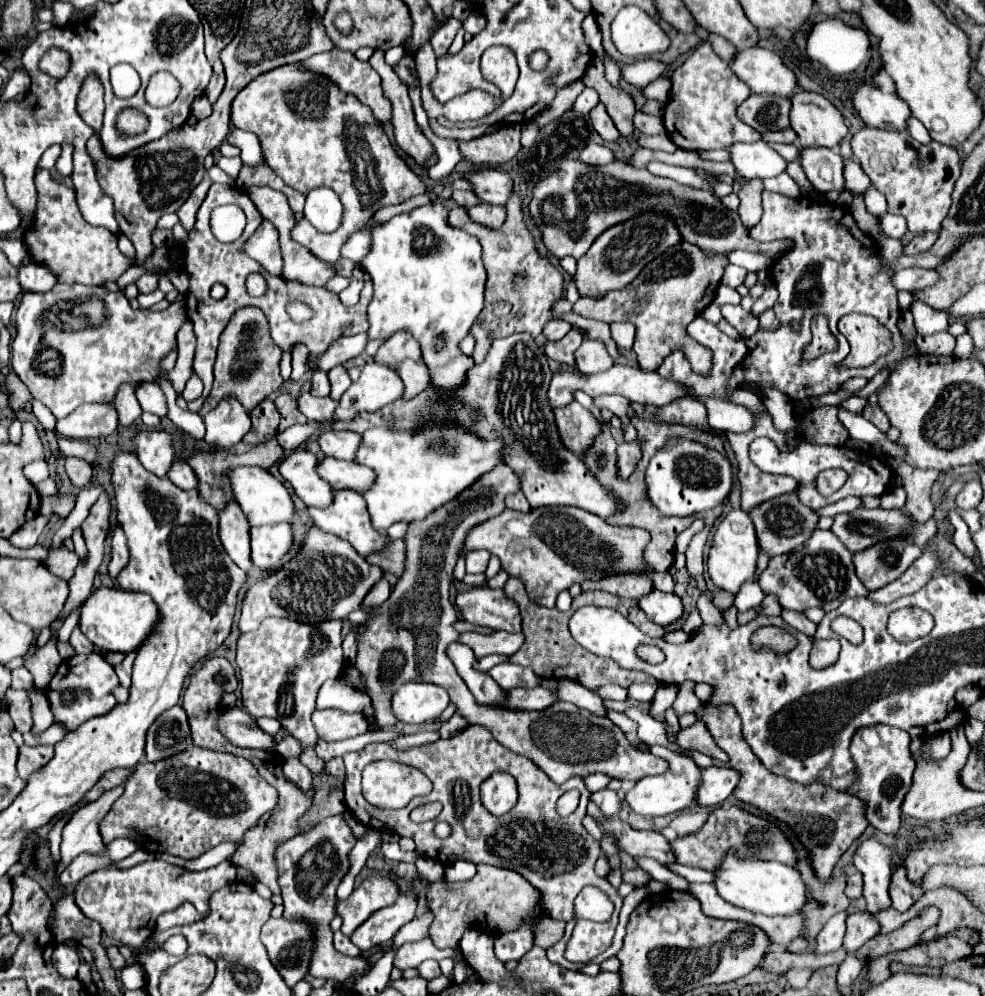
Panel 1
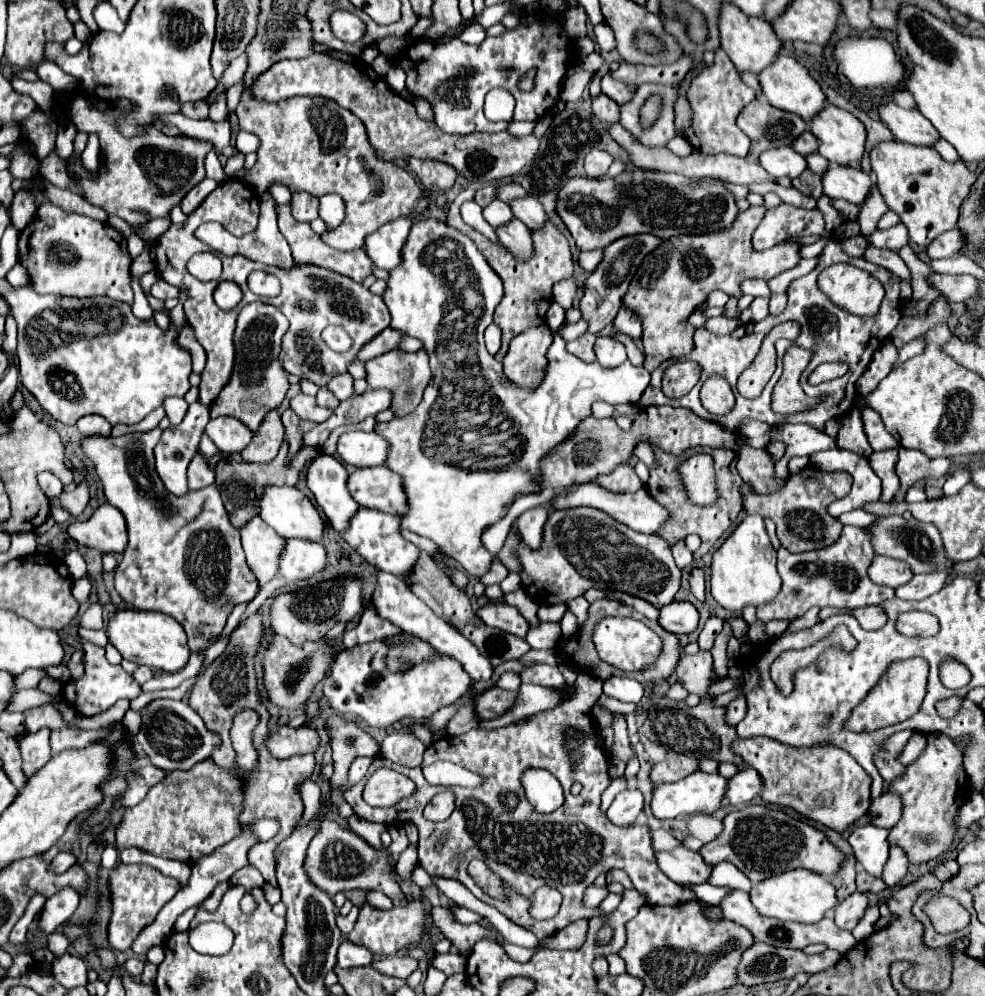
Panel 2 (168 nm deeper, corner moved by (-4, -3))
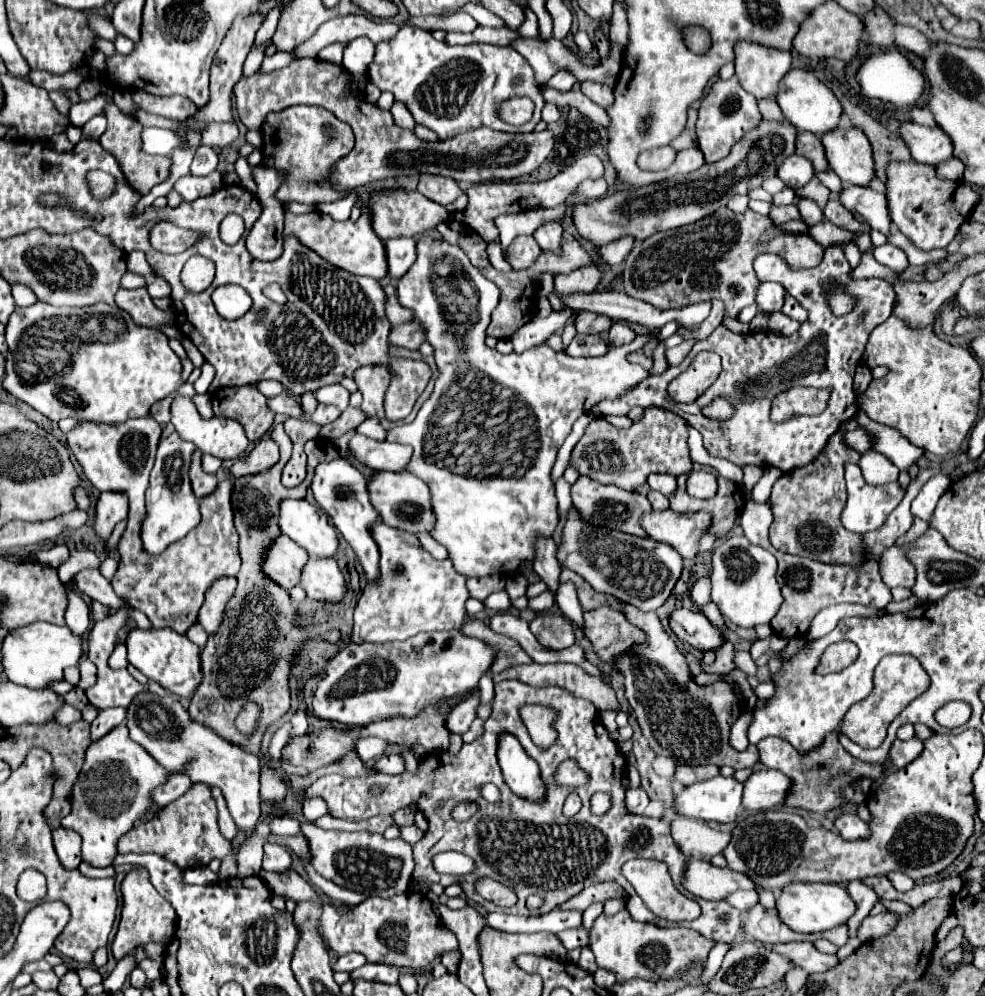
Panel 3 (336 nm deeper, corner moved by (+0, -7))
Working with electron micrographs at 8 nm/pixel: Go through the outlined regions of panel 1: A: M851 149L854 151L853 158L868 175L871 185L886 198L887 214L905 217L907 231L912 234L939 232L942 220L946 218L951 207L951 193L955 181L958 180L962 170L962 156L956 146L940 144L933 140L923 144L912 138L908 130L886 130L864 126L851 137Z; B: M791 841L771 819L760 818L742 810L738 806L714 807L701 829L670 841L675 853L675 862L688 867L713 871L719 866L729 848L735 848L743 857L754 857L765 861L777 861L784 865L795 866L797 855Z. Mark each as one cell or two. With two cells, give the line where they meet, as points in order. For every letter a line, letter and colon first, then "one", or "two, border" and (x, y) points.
A: one
B: one

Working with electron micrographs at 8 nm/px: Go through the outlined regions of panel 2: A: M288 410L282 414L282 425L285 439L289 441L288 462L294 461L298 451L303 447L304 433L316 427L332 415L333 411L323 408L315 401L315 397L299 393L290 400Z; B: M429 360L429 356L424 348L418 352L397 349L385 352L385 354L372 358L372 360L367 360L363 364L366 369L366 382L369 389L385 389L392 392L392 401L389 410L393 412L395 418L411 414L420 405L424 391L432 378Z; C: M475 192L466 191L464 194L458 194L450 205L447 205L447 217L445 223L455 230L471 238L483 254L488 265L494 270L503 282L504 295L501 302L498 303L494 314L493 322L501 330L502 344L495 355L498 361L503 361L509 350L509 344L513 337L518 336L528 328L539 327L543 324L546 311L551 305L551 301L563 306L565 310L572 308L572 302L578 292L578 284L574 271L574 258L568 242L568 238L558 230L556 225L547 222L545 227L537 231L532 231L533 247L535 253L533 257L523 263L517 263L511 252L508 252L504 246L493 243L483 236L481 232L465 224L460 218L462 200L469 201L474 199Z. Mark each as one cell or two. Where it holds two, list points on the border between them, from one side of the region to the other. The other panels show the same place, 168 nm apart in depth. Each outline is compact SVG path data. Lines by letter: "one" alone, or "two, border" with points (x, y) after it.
A: two, border (290, 407), (302, 419), (316, 423)
B: one
C: two, border (572, 274), (570, 277), (561, 279), (552, 288), (551, 300)

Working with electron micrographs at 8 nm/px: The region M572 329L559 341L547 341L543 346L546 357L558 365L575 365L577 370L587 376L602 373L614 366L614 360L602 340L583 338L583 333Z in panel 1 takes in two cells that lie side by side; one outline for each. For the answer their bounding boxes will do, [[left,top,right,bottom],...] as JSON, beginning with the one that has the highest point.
[[543,326,583,366],[574,338,614,376]]

